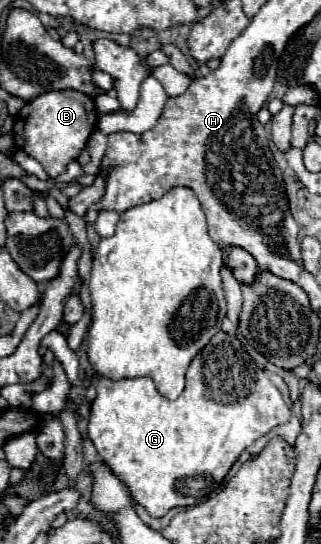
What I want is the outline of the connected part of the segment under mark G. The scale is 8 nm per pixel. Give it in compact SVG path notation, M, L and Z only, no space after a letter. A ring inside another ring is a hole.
M218 331L208 341L206 349L202 349L202 353L198 353L198 357L190 363L186 373L186 389L176 401L164 399L148 377L118 381L106 377L98 379L96 399L90 405L88 437L110 469L126 481L134 501L152 517L162 517L172 507L196 505L200 499L216 491L240 453L276 425L286 423L290 415L292 411L284 403L280 391L250 359L244 345L234 335Z

